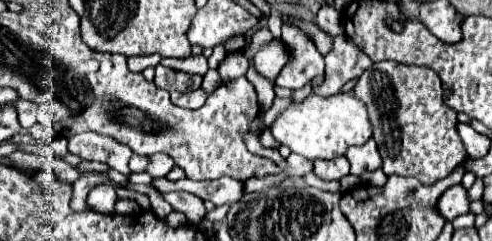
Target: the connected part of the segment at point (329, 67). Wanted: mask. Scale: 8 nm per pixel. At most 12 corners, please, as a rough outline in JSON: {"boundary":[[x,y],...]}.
{"boundary":[[348,35],[326,55],[324,83],[314,93],[340,93],[374,63]]}

